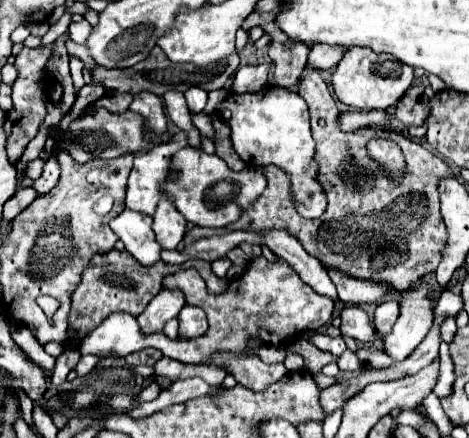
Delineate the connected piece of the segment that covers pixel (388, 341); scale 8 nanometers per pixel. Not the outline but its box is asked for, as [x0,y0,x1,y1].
[382,276,432,360]

